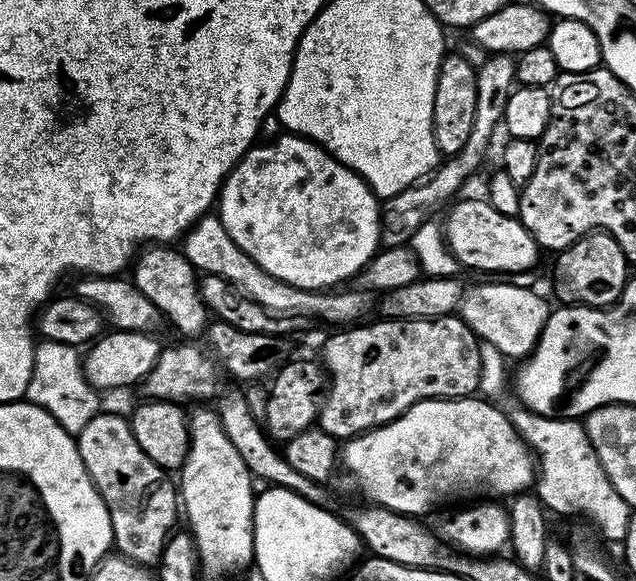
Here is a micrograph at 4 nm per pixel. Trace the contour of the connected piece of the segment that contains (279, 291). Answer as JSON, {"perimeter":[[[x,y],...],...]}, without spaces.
{"perimeter":[[[219,214],[203,215],[194,226],[188,228],[182,239],[183,243],[183,255],[192,263],[197,272],[204,275],[217,275],[230,283],[235,290],[275,315],[304,316],[315,320],[322,319],[330,323],[340,323],[336,325],[348,325],[359,320],[356,318],[364,309],[365,294],[355,289],[327,292],[303,291],[284,281],[270,277],[270,273],[263,271],[254,260],[246,257],[246,253],[242,253],[242,249],[238,249],[238,245],[234,245],[234,241],[230,241],[230,233],[226,233]]]}

